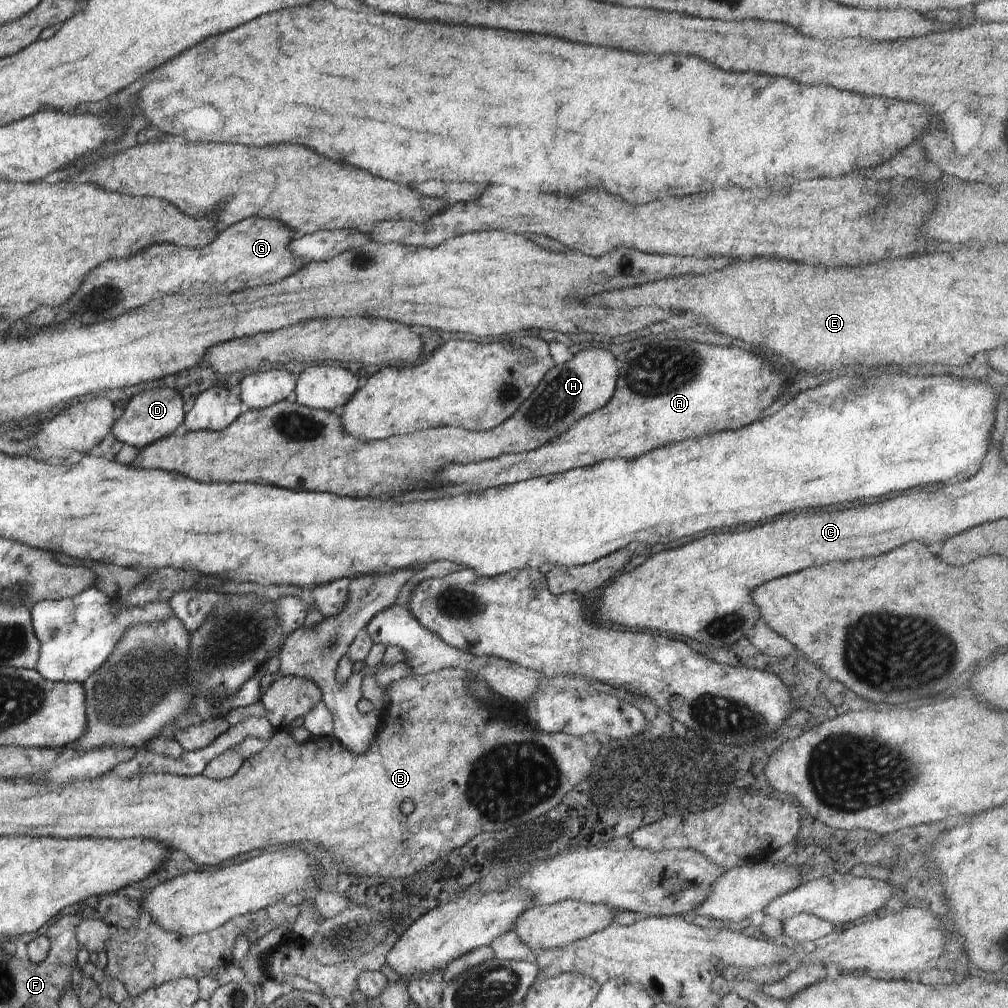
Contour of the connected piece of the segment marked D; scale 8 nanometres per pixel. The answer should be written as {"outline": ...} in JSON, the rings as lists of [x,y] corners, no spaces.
{"outline":[[[157,388],[140,391],[132,397],[124,414],[114,422],[112,434],[116,440],[142,449],[152,443],[174,435],[176,428],[184,422],[184,395],[175,388]]]}

